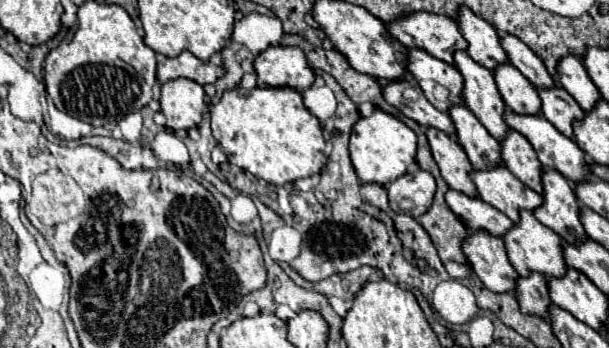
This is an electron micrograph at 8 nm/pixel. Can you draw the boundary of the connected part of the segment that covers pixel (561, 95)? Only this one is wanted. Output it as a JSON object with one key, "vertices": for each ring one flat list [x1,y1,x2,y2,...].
{"vertices":[[560,84,548,90,538,90,538,94,542,100,540,114,548,122,552,122,564,136,572,138,572,116,580,116,580,112,584,110]]}

